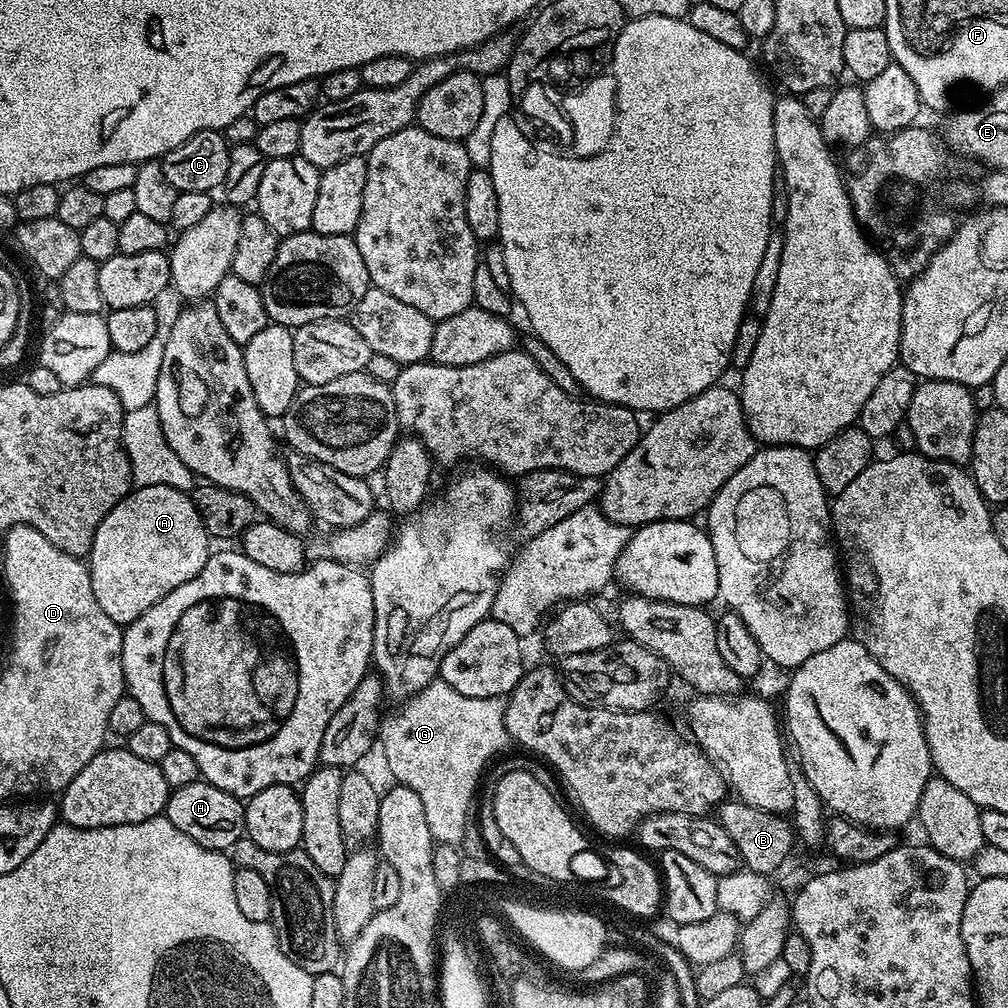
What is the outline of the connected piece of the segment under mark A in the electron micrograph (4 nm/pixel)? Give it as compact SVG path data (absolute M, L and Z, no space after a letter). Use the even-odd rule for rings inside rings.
M166 485L137 487L102 518L87 557L98 606L121 626L134 623L170 590L190 582L206 566L210 537L191 495Z

